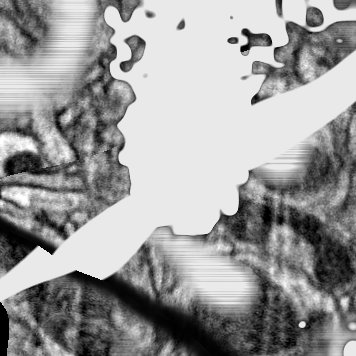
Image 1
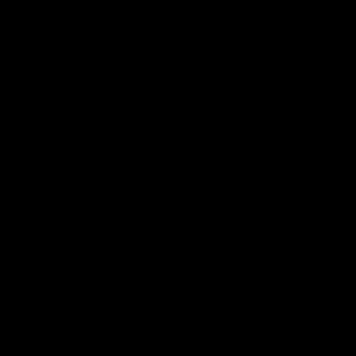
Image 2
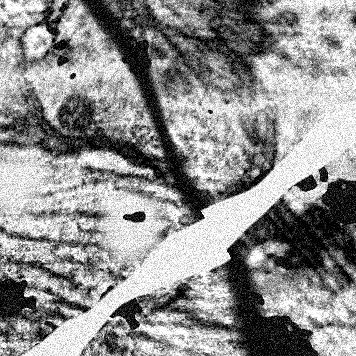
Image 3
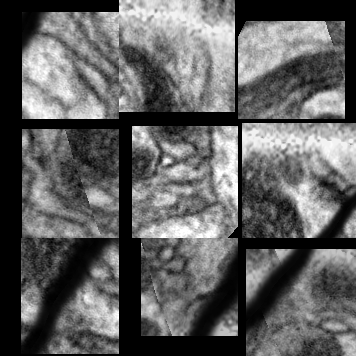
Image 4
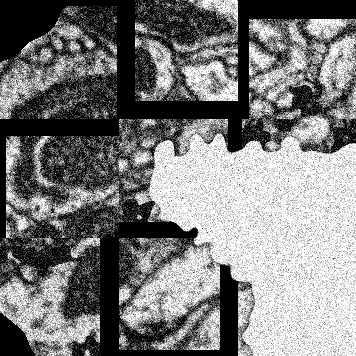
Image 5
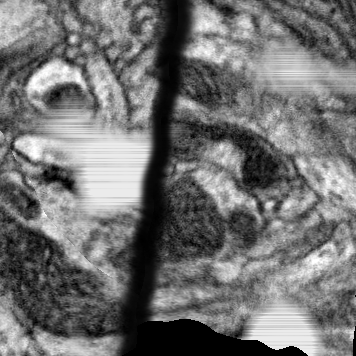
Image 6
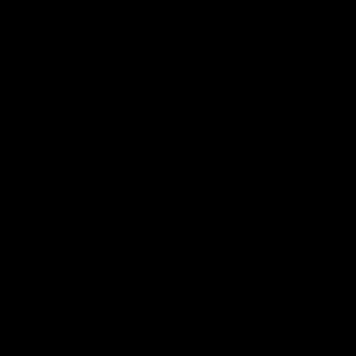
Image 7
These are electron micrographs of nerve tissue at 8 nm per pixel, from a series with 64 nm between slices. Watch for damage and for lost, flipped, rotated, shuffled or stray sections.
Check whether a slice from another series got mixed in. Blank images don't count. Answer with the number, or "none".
3

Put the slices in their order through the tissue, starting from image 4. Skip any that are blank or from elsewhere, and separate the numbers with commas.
4, 6, 1, 5

